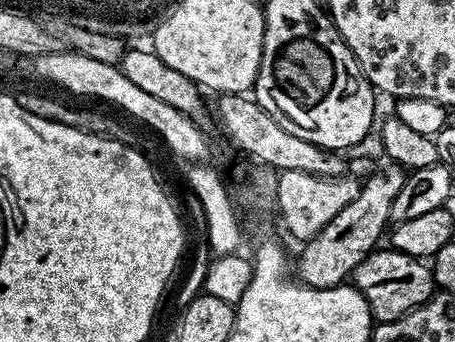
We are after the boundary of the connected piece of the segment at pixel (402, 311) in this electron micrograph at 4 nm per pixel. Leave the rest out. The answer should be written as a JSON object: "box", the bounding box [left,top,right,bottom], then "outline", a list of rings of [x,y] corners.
{"box":[355,249,435,323],"outline":[[[392,249],[381,250],[374,250],[373,254],[367,255],[364,261],[357,266],[355,286],[360,291],[361,296],[367,301],[374,320],[377,323],[390,323],[396,319],[402,319],[408,311],[414,311],[417,307],[423,306],[434,295],[435,284],[433,282],[432,270],[422,260],[404,255],[401,251]]]}

